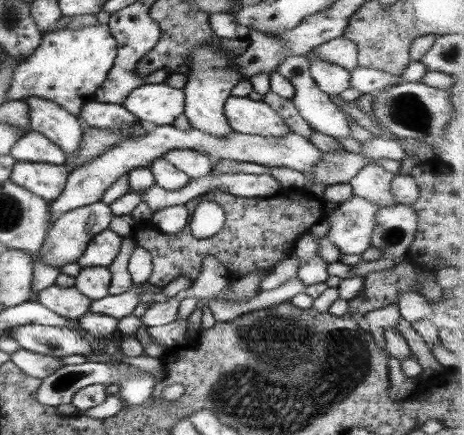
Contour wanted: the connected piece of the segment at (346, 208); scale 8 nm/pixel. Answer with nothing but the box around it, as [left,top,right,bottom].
[326,195,379,254]

